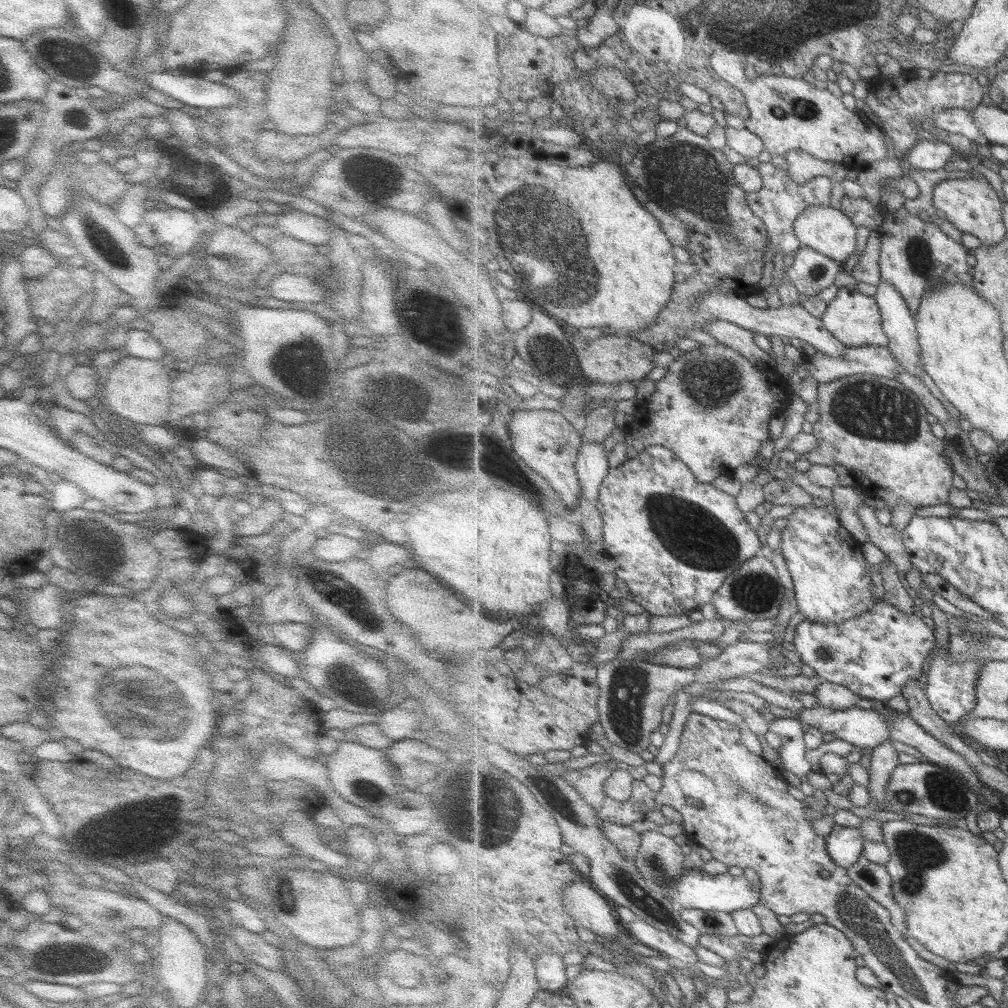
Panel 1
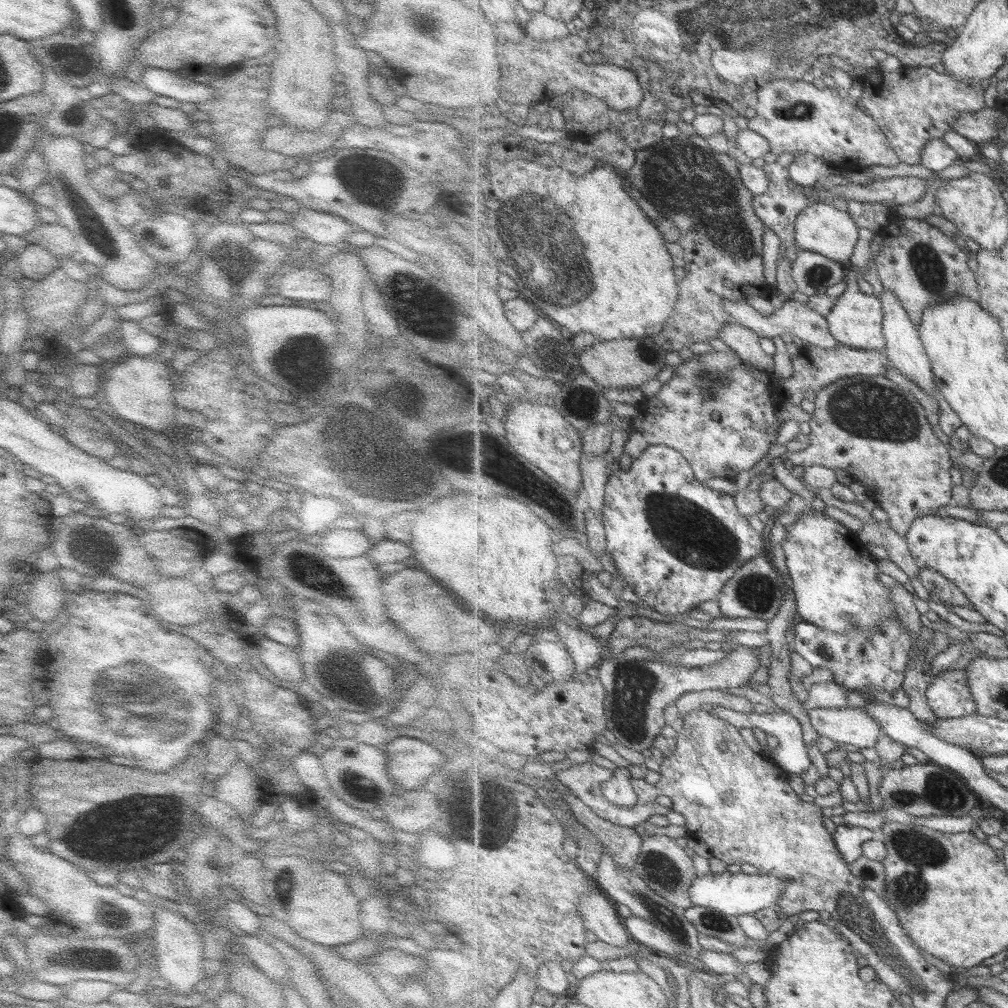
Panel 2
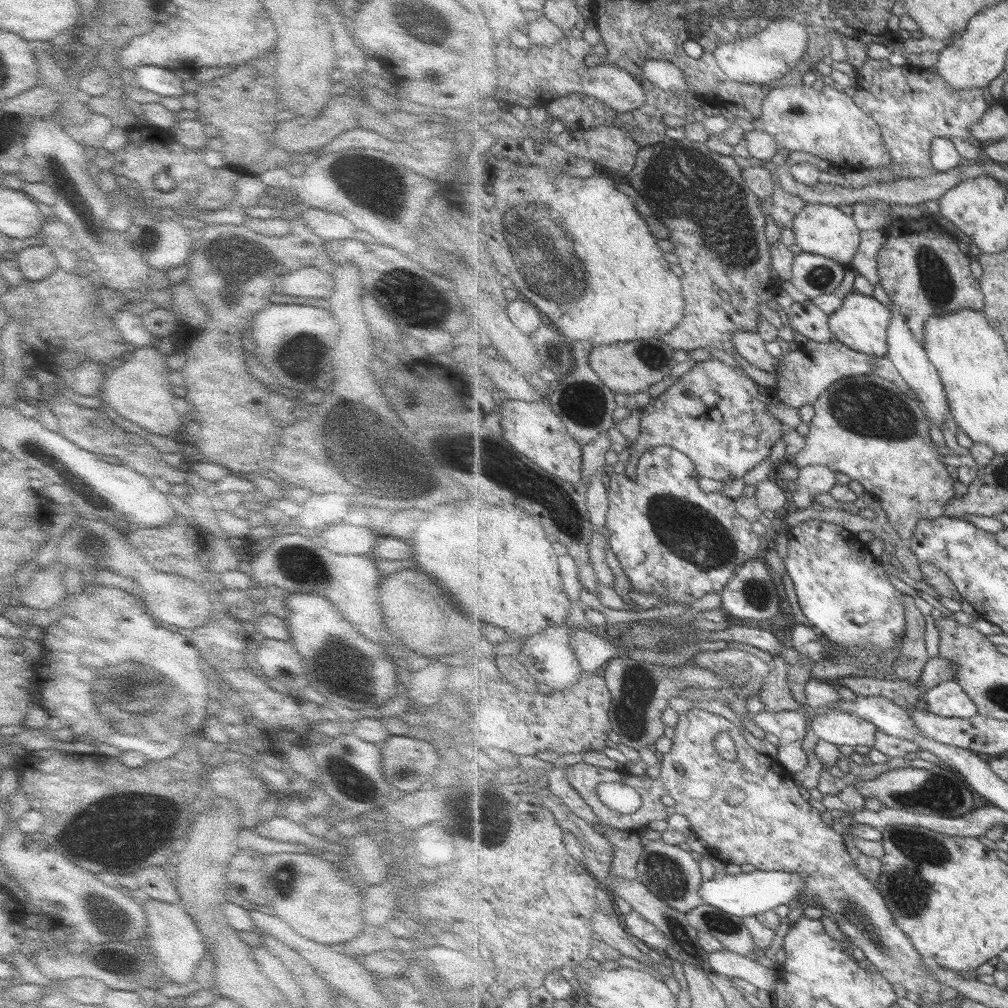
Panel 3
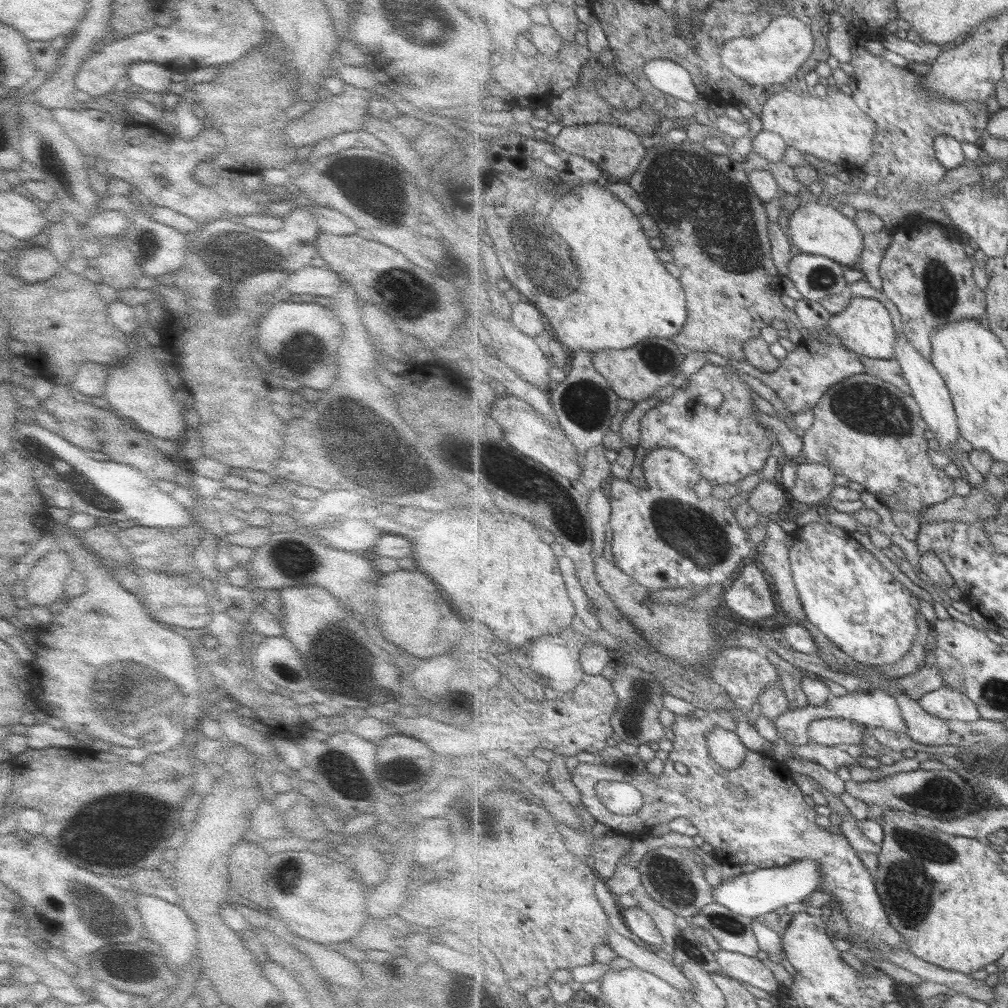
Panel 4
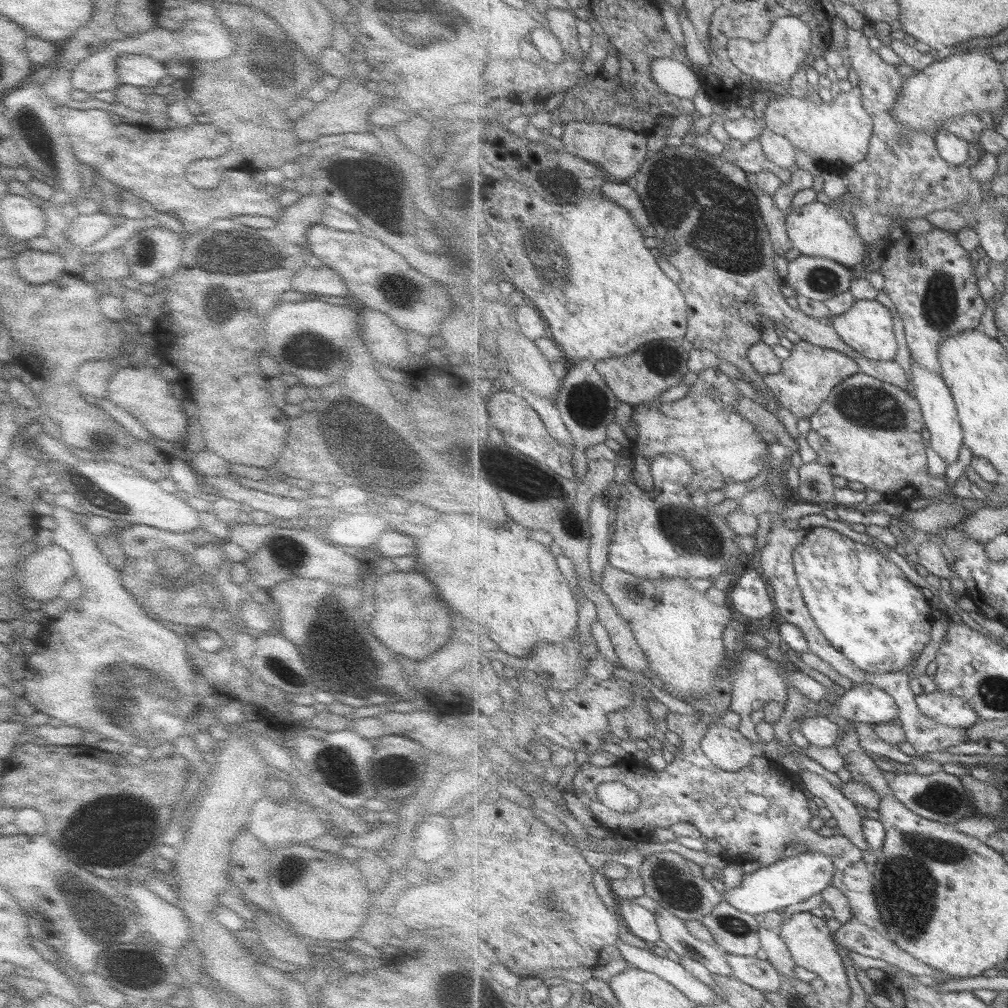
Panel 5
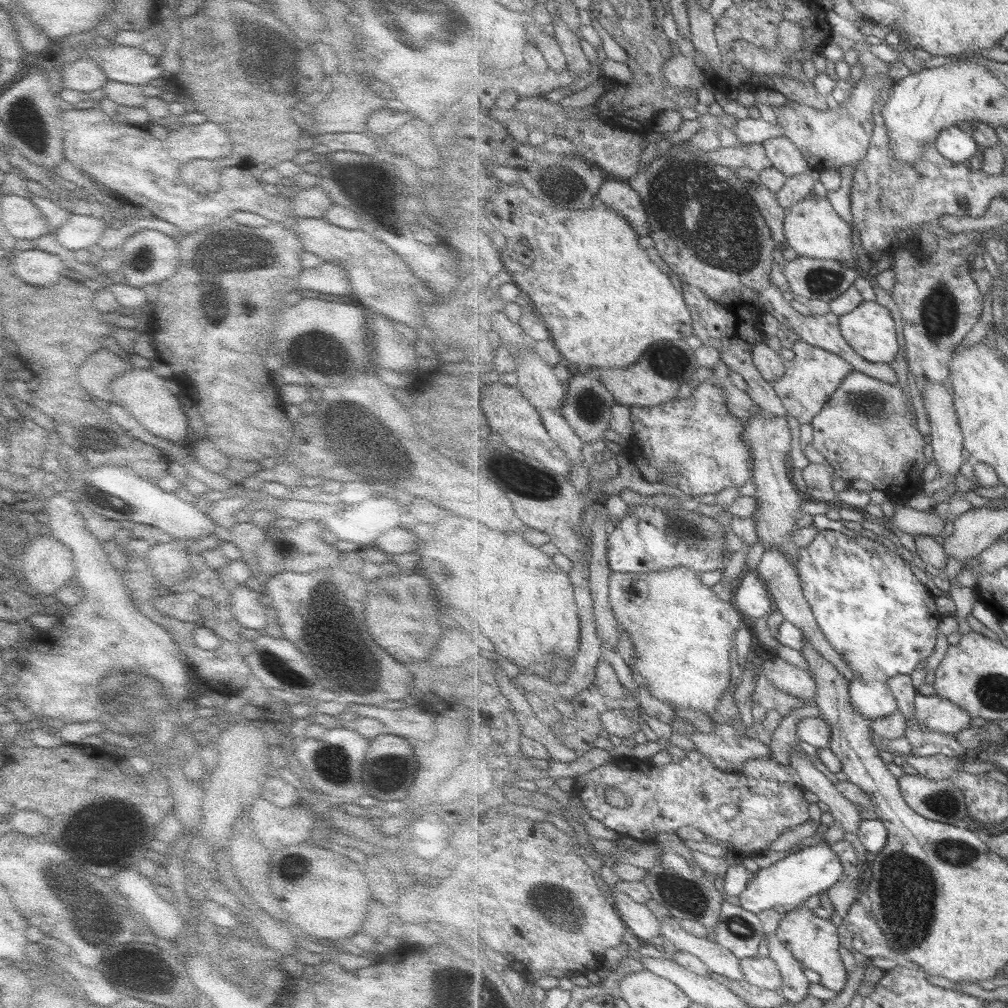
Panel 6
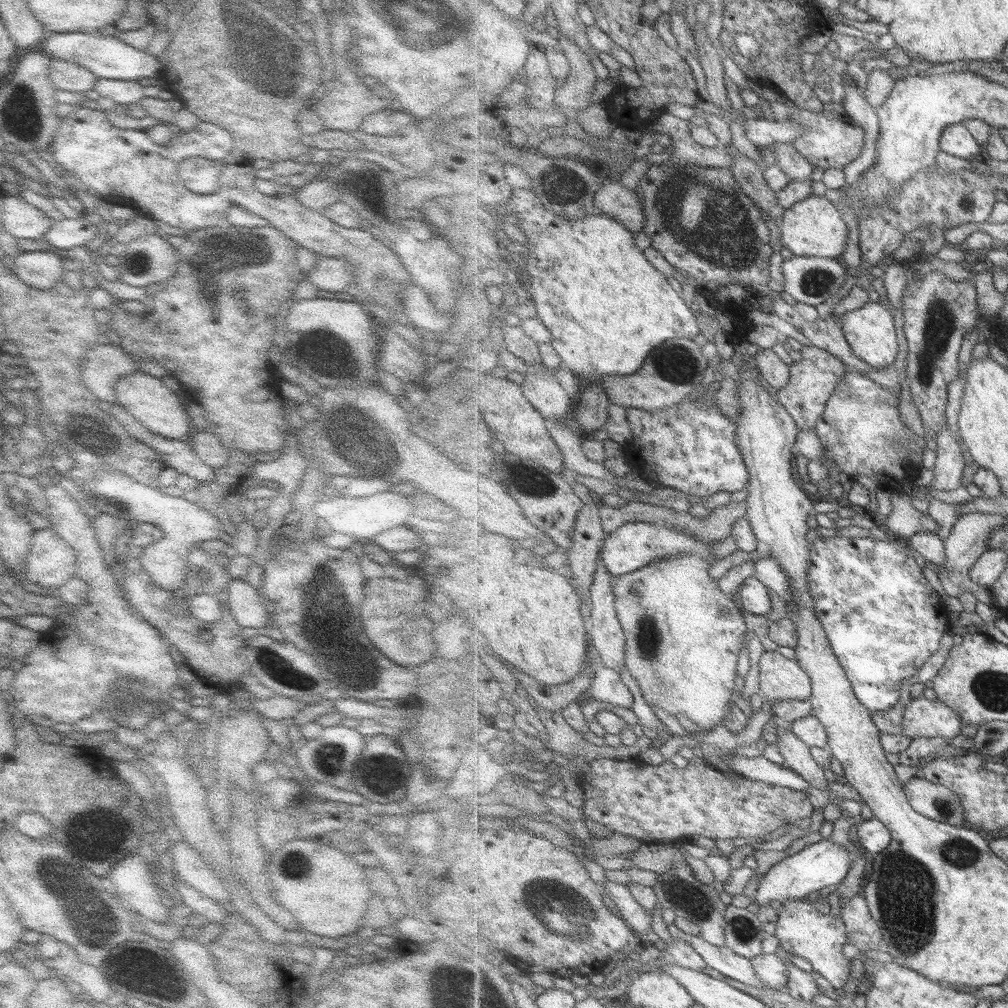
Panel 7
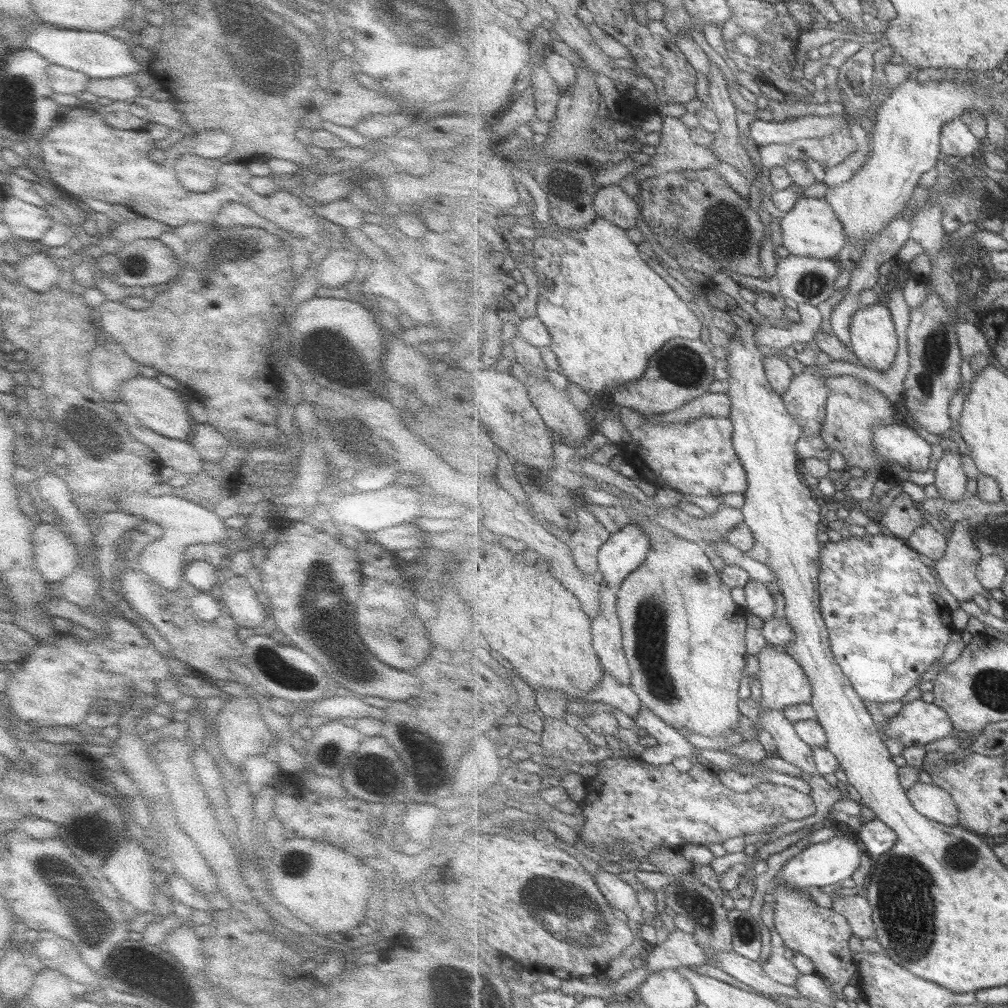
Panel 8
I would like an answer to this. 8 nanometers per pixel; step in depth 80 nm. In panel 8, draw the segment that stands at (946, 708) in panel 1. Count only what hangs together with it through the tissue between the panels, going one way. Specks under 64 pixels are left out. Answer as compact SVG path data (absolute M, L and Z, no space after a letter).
M922 698L905 703L896 717L879 727L884 738L897 738L905 747L926 746L951 735L954 729L947 710Z

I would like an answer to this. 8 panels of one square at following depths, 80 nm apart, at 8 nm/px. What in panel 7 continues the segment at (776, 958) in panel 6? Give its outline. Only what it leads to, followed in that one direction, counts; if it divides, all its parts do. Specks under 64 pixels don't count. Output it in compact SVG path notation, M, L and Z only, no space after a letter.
M781 946L776 950L783 964L787 966L787 978L789 983L784 990L791 997L797 1000L813 1001L819 995L819 984L815 982L815 978L809 972L803 972L791 963L791 954L785 951Z

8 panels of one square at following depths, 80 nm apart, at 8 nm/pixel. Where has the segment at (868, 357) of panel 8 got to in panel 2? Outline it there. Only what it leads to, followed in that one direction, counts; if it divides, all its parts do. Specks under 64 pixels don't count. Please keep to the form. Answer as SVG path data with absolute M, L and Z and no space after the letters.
M850 266L845 275L846 289L836 299L832 311L827 314L828 325L832 335L839 343L857 350L880 350L883 352L886 347L884 337L884 306L879 297L867 296L859 290L857 280L861 276L855 266Z

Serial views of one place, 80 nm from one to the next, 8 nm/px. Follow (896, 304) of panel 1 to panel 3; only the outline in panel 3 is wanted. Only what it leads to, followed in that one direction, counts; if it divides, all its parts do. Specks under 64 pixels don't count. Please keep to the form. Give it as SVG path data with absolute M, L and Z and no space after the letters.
M896 304L892 306L891 310L892 322L890 322L888 328L889 347L886 357L889 358L893 364L896 364L901 376L912 388L912 392L915 392L916 398L922 402L922 406L924 407L926 417L929 419L930 424L935 424L935 426L941 429L943 428L943 424L947 422L947 416L952 414L943 381L935 365L930 361L926 349L916 340Z

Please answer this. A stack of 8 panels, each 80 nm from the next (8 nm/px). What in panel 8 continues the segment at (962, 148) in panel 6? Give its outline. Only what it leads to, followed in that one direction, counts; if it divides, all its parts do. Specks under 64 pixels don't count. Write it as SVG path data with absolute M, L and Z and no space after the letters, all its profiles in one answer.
M963 120L949 121L942 130L939 144L941 152L956 158L977 156L981 140L973 134L968 124Z

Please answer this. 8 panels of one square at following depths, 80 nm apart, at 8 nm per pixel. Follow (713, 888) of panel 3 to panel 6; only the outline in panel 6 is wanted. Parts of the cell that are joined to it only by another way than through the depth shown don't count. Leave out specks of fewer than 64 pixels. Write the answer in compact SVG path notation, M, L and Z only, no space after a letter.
M820 841L760 869L737 898L739 898L741 907L754 913L771 910L779 905L792 909L802 905L809 896L819 895L832 888L831 886L837 884L837 881L840 881L840 878L844 876L844 870L844 863L832 849L831 843Z

